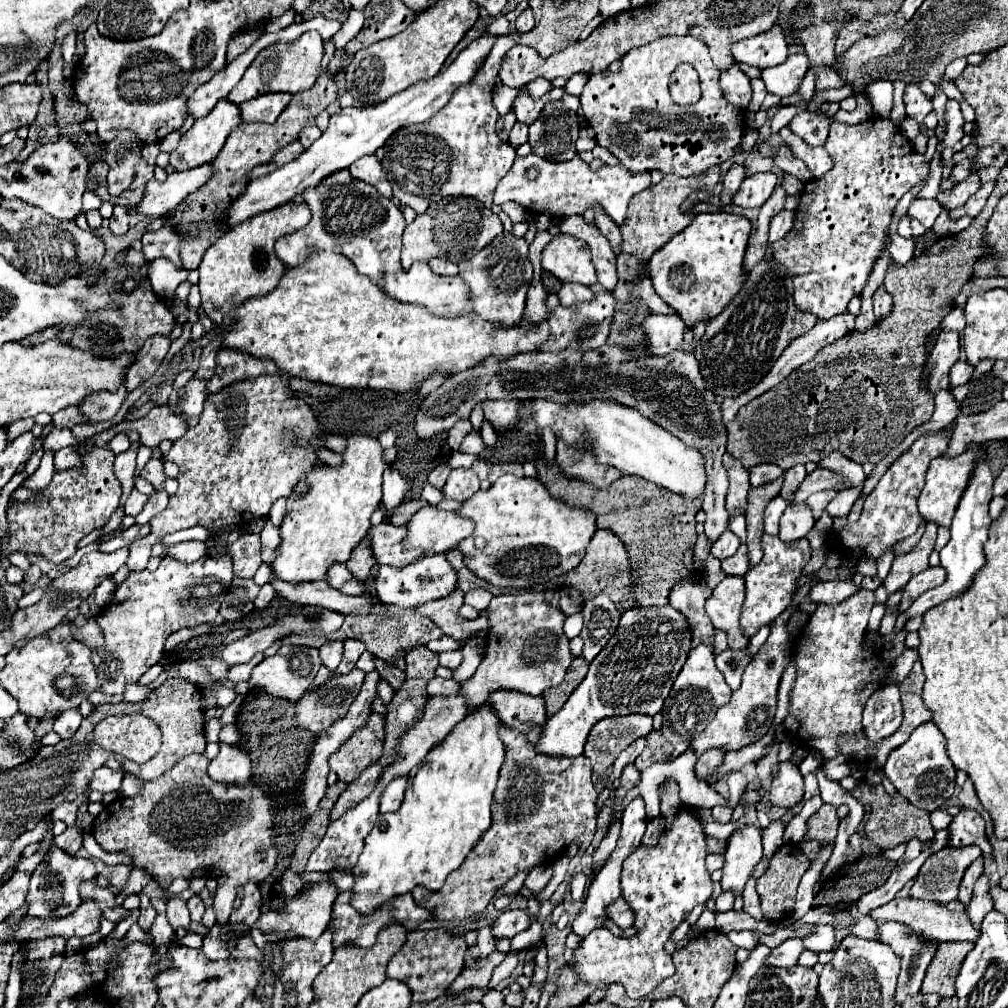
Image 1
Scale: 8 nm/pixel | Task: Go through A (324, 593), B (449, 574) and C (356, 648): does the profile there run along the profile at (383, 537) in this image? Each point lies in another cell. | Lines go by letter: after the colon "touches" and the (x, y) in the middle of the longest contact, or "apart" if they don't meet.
A: apart
B: touches (399, 566)
C: apart

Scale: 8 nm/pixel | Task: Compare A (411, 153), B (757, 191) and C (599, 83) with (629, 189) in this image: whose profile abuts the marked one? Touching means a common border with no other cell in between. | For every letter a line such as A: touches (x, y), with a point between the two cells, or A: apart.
A: touches (501, 179)
B: apart
C: touches (631, 170)

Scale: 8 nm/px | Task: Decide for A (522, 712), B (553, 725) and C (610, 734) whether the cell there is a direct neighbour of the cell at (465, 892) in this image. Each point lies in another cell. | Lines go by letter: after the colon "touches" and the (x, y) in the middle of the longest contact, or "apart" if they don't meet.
A: touches (515, 730)
B: touches (554, 757)
C: touches (590, 762)

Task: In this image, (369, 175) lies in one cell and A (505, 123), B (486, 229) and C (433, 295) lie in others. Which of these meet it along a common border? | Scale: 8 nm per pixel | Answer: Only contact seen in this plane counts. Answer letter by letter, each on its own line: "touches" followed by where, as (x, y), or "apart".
A: apart
B: apart
C: touches (368, 183)

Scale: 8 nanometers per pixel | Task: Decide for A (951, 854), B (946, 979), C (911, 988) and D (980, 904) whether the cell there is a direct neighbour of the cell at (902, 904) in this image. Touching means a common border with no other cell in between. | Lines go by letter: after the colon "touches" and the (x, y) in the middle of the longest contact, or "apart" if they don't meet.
A: touches (926, 900)
B: touches (957, 941)
C: touches (911, 928)
D: touches (971, 921)

